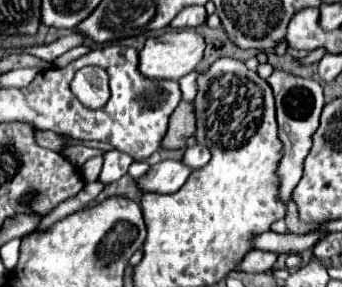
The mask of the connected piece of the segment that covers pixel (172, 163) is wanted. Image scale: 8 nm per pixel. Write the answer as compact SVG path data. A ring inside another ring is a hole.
M165 159L157 165L151 165L145 177L137 183L141 191L155 191L155 193L175 193L183 187L187 177L193 173L191 167L187 167L183 161L177 159Z

